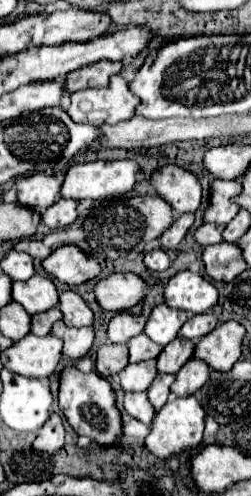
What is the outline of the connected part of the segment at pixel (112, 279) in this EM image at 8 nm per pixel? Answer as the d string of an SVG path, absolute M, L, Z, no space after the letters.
M111 273L97 281L95 299L105 311L127 311L143 299L145 281L135 273Z

